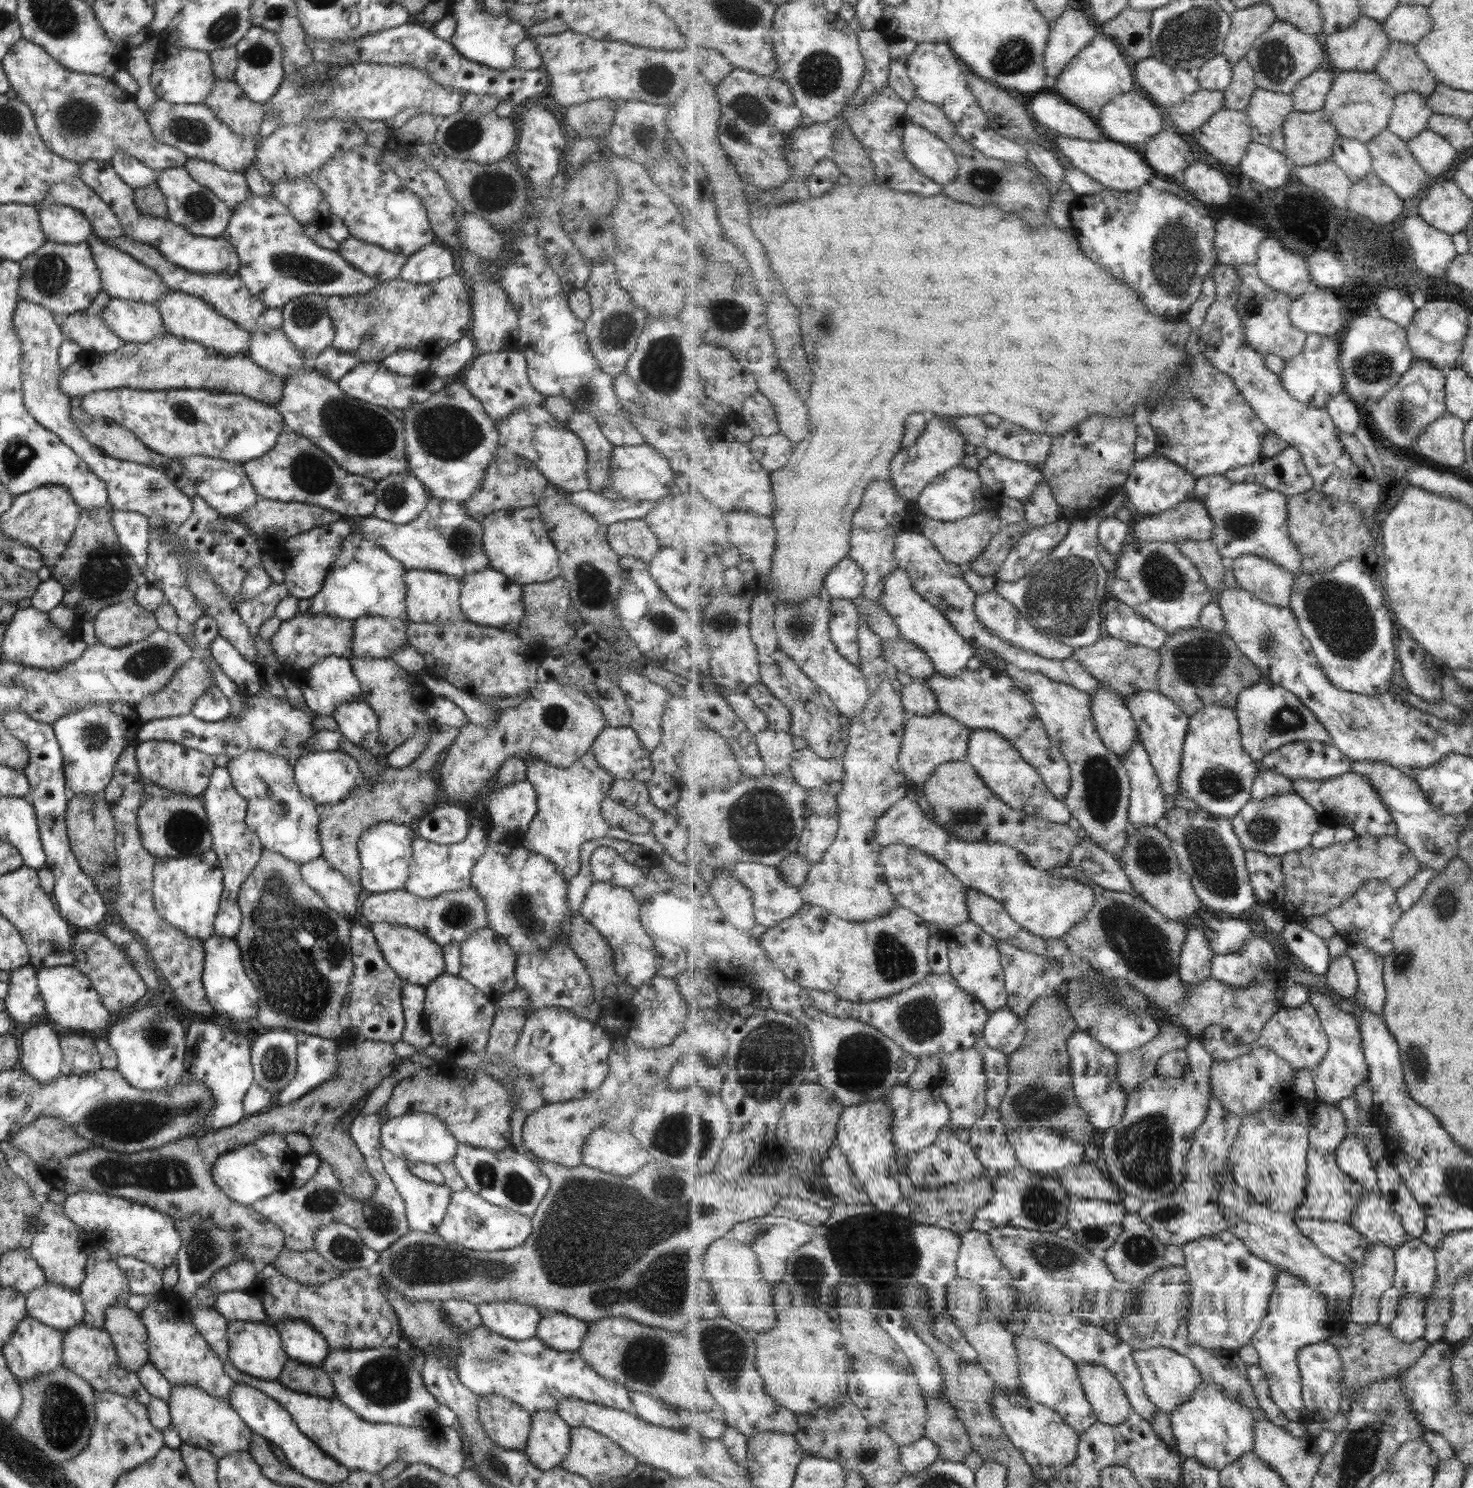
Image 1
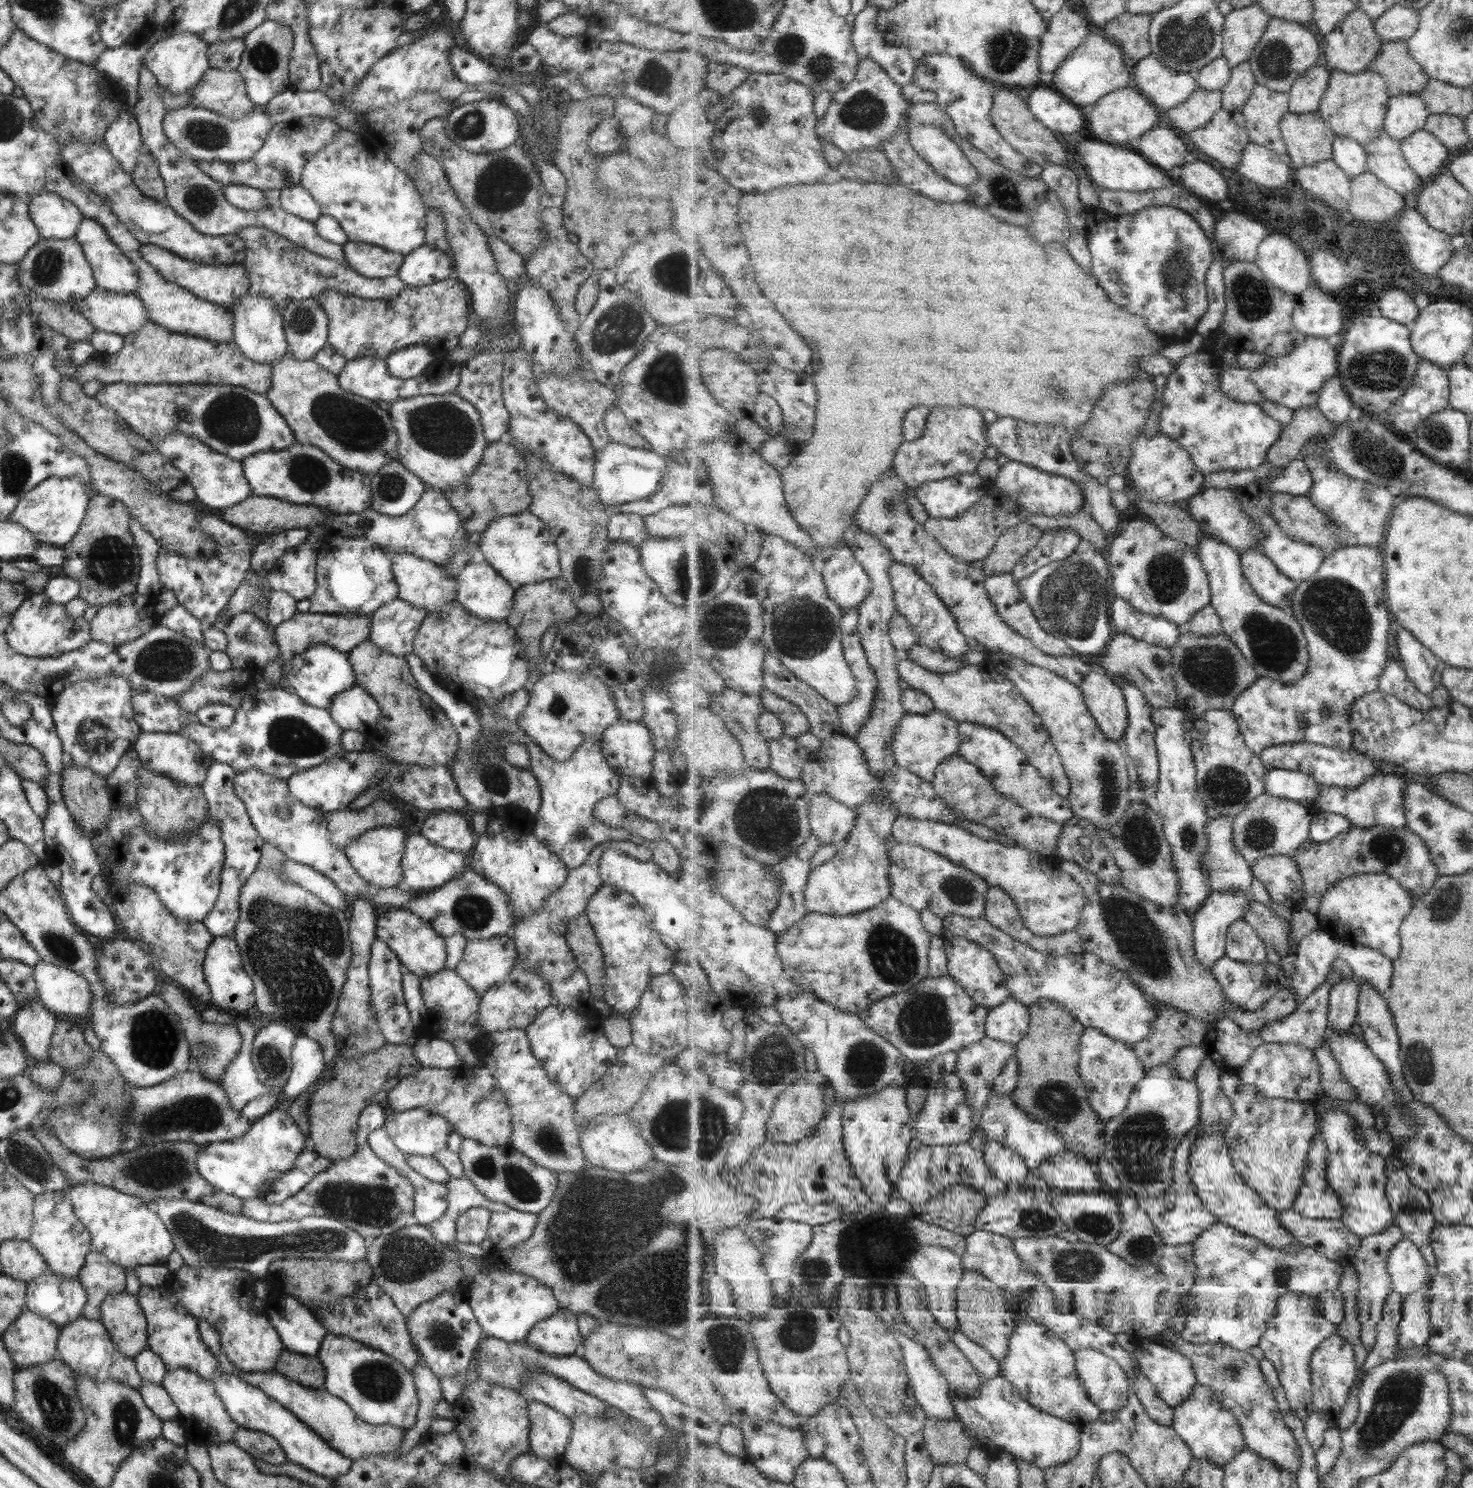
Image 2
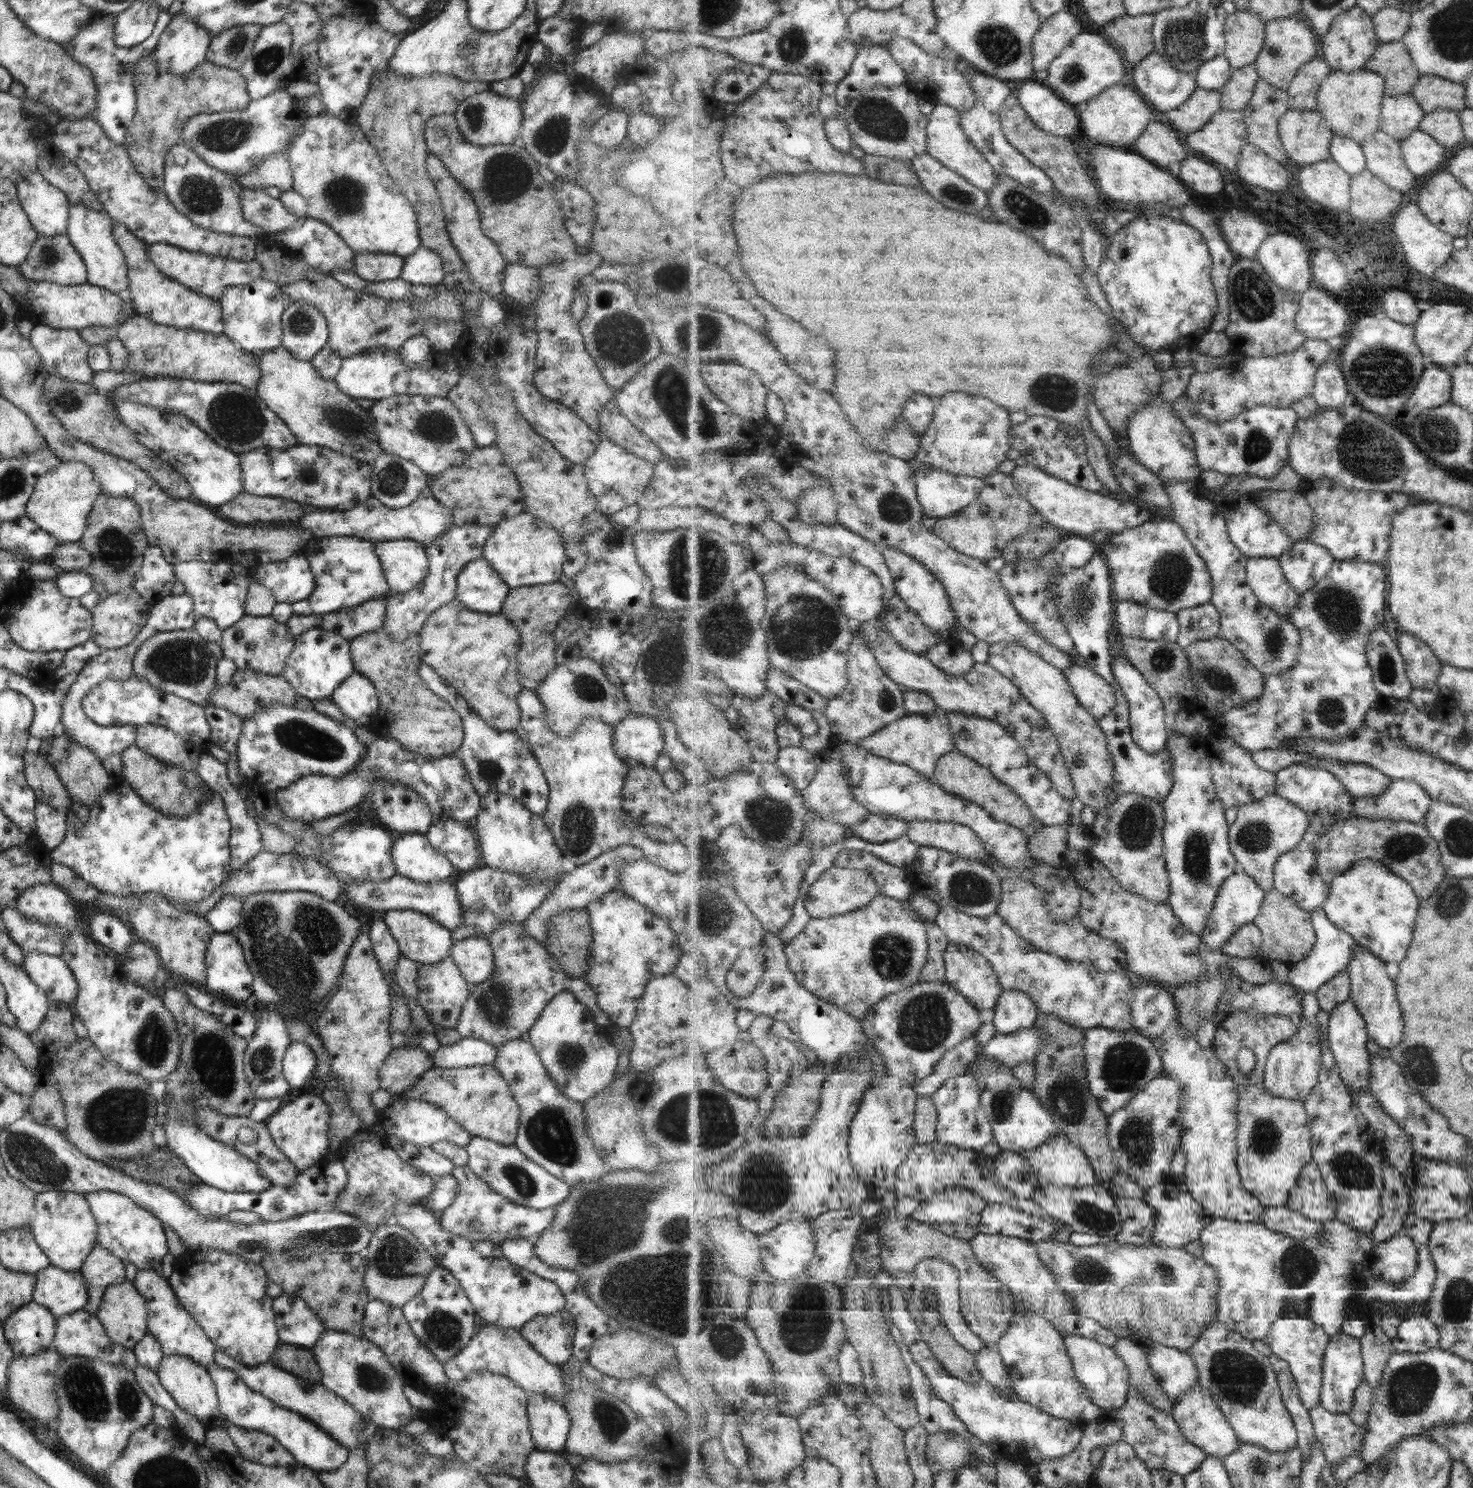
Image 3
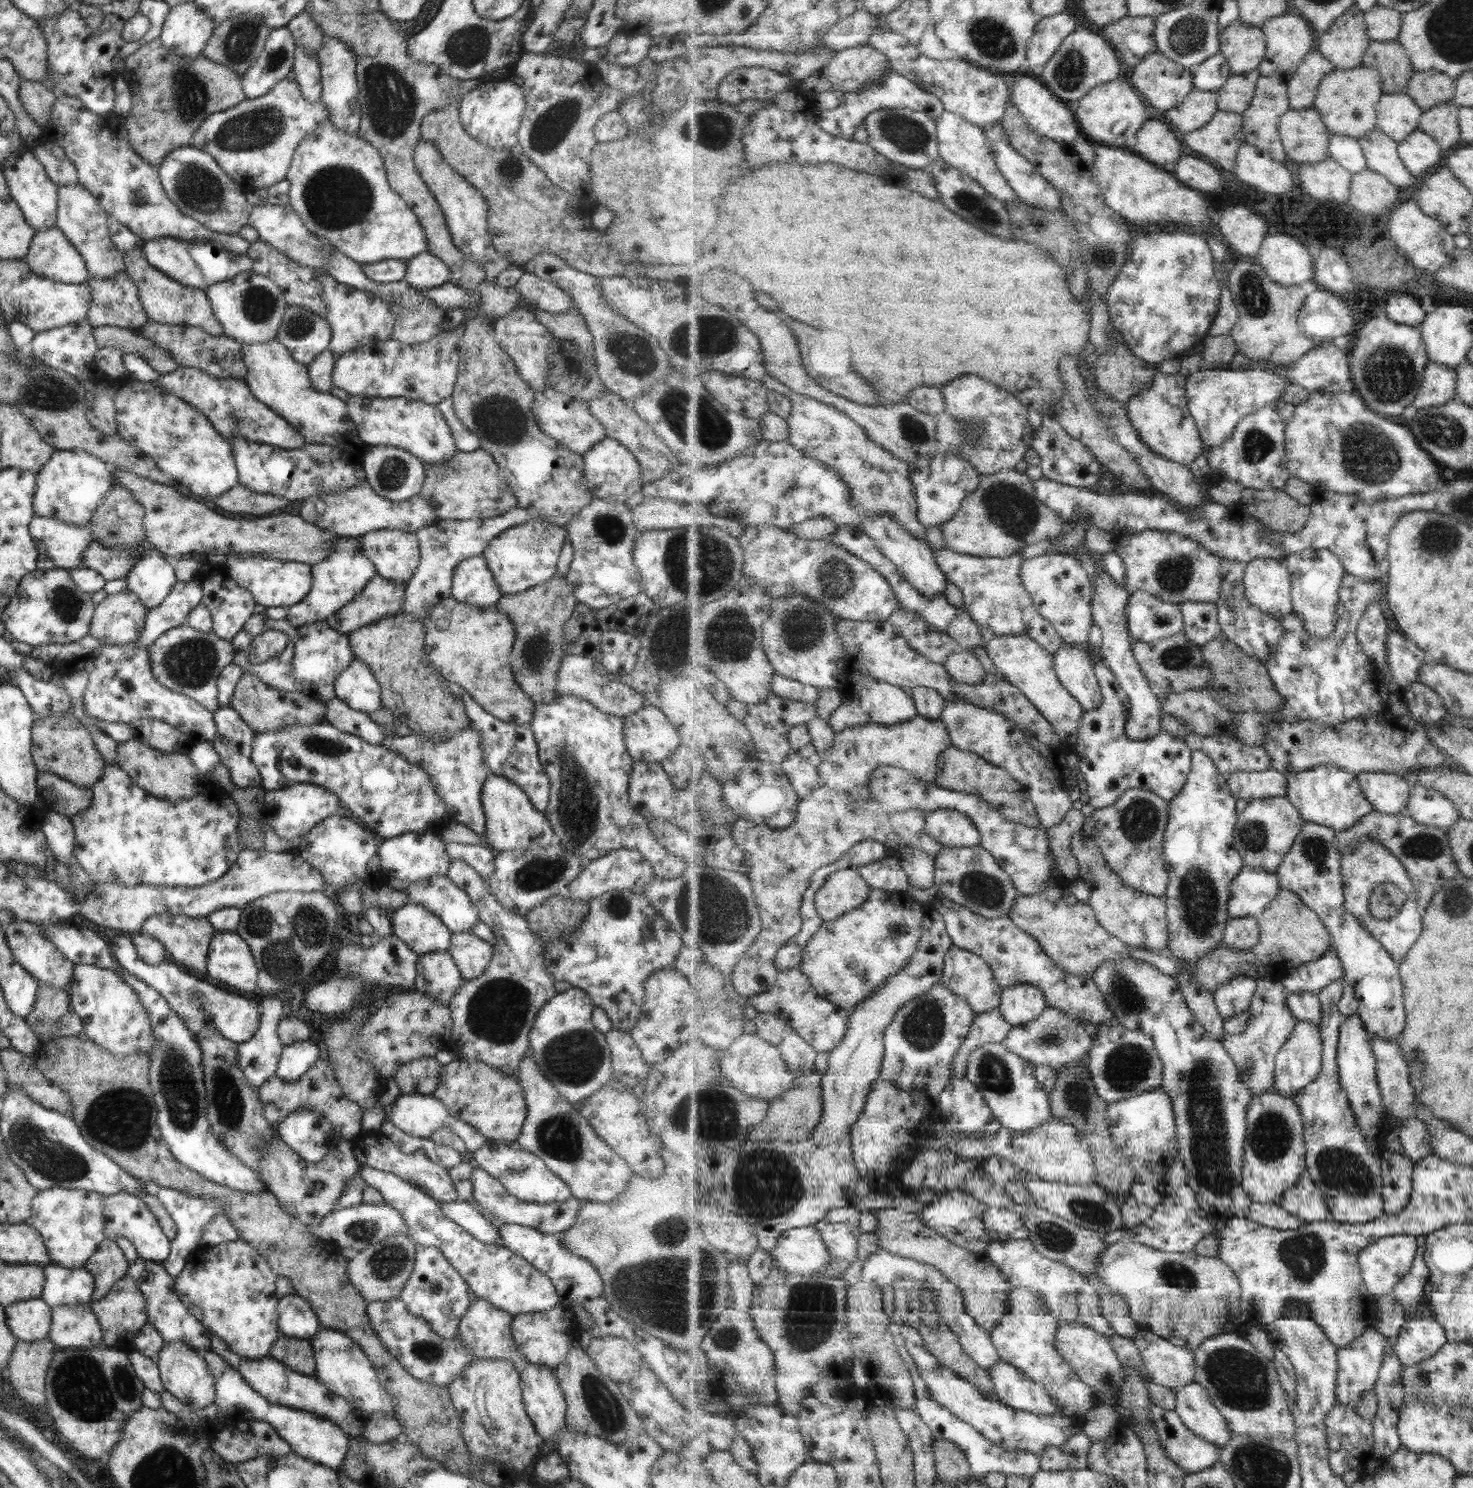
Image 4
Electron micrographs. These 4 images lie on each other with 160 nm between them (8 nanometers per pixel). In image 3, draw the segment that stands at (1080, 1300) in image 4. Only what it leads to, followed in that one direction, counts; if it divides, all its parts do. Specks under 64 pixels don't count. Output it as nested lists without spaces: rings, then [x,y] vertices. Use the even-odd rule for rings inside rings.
[[[979,1233],[970,1242],[975,1255],[979,1257],[979,1261],[990,1270],[1003,1284],[1010,1288],[1012,1293],[1018,1297],[1021,1296],[1021,1302],[1025,1300],[1039,1300],[1045,1302],[1045,1313],[1041,1317],[1047,1316],[1059,1332],[1065,1337],[1069,1334],[1078,1334],[1086,1336],[1093,1340],[1098,1340],[1101,1344],[1107,1346],[1115,1346],[1117,1344],[1117,1333],[1105,1328],[1099,1324],[1098,1320],[1093,1320],[1089,1316],[1081,1316],[1076,1313],[1073,1299],[1063,1291],[1059,1286],[1058,1280],[1055,1280],[1055,1274],[1047,1269],[1047,1265],[1039,1258],[1037,1244],[1013,1236],[1003,1236],[1000,1234]]]

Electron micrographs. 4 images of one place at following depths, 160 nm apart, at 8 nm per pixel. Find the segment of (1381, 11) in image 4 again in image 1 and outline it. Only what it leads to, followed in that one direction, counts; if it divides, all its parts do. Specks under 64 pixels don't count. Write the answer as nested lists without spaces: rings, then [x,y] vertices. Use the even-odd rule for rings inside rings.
[[[1400,4],[1382,23],[1392,41],[1417,45],[1434,30],[1428,7]]]

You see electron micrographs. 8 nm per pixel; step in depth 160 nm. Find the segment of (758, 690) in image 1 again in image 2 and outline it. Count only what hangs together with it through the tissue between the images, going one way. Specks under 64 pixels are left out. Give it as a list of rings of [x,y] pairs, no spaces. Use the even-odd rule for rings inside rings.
[[[767,689],[762,692],[761,697],[766,710],[776,714],[783,721],[785,734],[796,738],[810,732],[809,719],[796,704]]]

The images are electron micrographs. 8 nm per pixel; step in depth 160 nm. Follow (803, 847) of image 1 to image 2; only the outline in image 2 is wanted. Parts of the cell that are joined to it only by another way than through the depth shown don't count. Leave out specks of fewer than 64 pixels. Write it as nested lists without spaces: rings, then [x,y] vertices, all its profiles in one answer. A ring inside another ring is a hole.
[[[825,793],[811,796],[811,831],[824,844],[844,843],[849,833],[855,830],[857,820],[859,811],[856,807],[847,806]]]

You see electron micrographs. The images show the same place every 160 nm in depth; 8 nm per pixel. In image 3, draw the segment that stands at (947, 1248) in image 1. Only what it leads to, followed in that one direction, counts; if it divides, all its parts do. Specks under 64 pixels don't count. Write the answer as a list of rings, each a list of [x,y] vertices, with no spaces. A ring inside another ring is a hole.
[[[929,1258],[919,1262],[917,1278],[933,1288],[937,1294],[937,1309],[943,1316],[943,1324],[951,1331],[953,1338],[965,1350],[978,1353],[985,1347],[986,1342],[975,1334],[961,1311],[960,1278],[955,1266],[941,1258]]]

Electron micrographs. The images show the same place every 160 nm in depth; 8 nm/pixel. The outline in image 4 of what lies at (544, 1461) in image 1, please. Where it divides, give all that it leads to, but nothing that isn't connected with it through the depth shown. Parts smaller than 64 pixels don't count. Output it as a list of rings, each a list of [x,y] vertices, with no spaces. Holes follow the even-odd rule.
[[[527,1363],[518,1374],[526,1415],[543,1442],[551,1444],[558,1430],[566,1426],[566,1404],[559,1385],[549,1368],[541,1365]]]

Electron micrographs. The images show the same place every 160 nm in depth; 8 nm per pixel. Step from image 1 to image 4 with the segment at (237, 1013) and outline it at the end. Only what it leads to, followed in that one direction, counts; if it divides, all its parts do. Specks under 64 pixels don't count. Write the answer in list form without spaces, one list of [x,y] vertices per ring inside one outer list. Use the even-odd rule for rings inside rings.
[[[216,931],[209,941],[206,957],[209,978],[235,988],[239,994],[253,995],[257,968],[249,947],[235,931]]]

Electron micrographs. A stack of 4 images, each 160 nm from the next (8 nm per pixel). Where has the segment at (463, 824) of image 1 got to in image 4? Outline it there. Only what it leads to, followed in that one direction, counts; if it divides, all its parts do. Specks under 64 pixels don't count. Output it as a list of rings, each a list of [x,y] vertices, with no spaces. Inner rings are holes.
[[[442,841],[443,850],[450,862],[456,858],[470,866],[483,880],[493,872],[495,853],[485,844],[467,844],[455,841]]]

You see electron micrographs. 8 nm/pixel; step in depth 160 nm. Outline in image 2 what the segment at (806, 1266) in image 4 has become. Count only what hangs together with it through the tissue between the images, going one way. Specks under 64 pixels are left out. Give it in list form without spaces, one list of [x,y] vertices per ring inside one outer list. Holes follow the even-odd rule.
[[[778,1216],[773,1218],[753,1219],[747,1221],[741,1227],[751,1238],[753,1244],[763,1254],[763,1263],[769,1268],[771,1278],[781,1280],[783,1276],[789,1274],[797,1260],[805,1254],[814,1240],[814,1227],[804,1222],[781,1219]]]

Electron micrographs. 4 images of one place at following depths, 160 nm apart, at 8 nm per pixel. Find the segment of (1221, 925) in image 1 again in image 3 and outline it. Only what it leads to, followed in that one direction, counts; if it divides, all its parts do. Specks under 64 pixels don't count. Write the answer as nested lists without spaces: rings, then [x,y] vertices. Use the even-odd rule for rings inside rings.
[[[1254,922],[1243,925],[1222,948],[1225,954],[1244,959],[1256,958],[1261,950],[1262,932]]]

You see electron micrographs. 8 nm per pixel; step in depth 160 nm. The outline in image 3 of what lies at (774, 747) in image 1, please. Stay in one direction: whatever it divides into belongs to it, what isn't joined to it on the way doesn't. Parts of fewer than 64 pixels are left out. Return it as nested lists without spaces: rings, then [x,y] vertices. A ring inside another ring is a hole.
[[[782,747],[776,765],[789,776],[800,790],[808,788],[817,772],[817,751],[809,751],[804,747]]]

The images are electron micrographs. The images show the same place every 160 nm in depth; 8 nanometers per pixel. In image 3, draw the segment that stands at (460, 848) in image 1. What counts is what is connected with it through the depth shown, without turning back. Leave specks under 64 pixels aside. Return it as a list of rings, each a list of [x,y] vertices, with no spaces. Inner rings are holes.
[[[403,833],[394,840],[391,858],[397,875],[403,875],[415,883],[431,883],[445,880],[455,872],[454,866],[427,842],[424,834]]]

